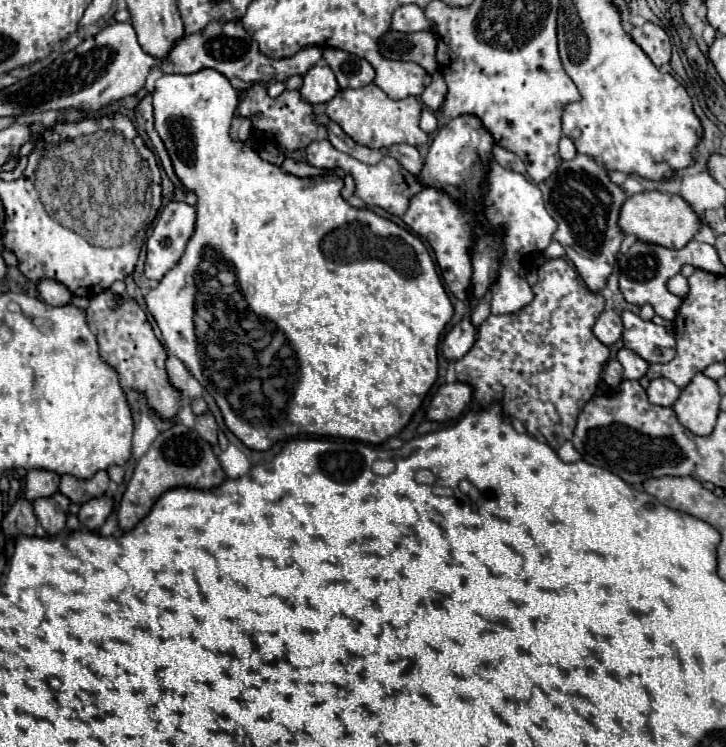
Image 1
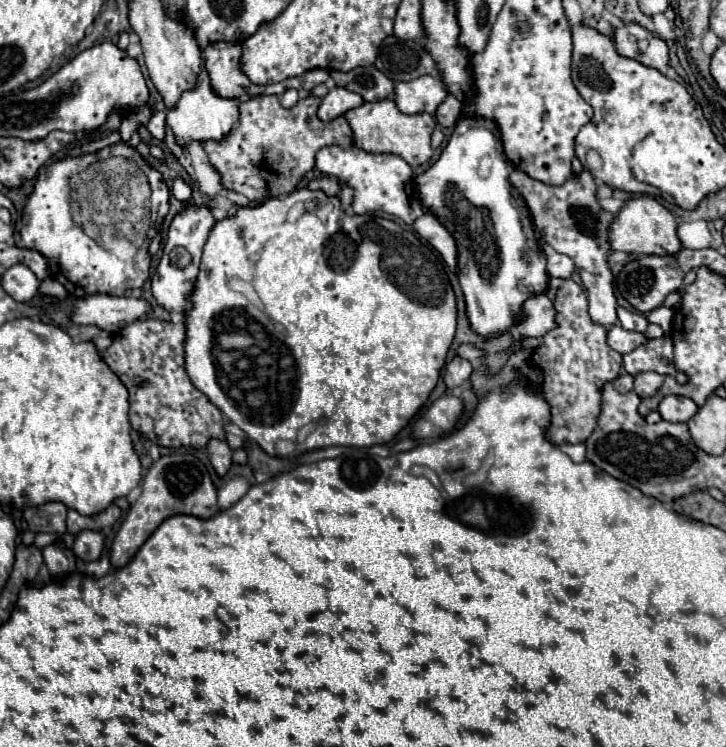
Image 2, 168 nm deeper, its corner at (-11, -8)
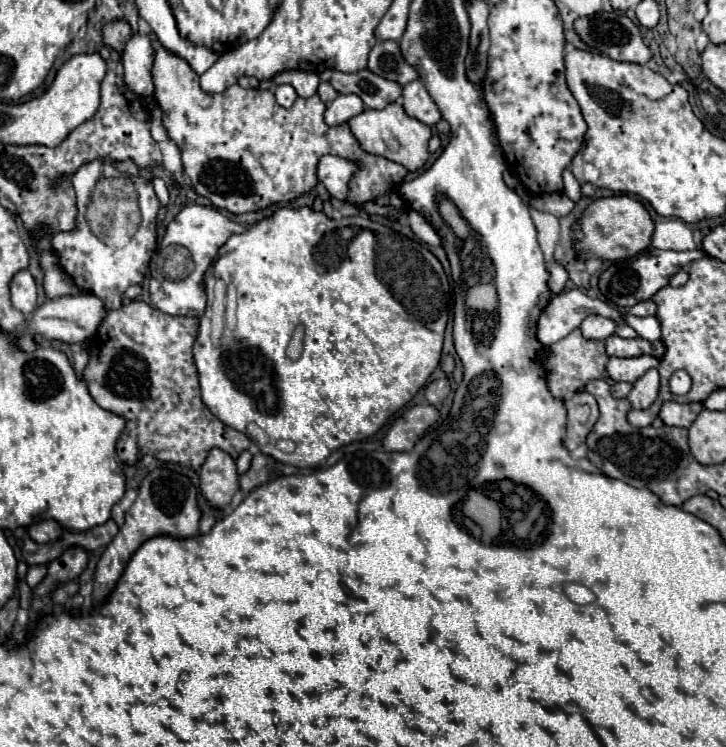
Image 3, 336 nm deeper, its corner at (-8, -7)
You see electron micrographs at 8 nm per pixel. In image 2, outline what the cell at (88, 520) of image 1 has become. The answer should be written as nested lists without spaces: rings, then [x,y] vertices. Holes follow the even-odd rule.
[[[83,530],[77,534],[75,544],[73,544],[73,554],[85,562],[93,562],[101,556],[103,550],[103,536],[101,532],[93,530]]]

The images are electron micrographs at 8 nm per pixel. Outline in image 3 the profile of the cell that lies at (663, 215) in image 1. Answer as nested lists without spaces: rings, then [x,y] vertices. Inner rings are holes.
[[[614,195],[606,199],[596,199],[582,217],[584,239],[576,241],[576,249],[582,257],[600,257],[600,259],[626,259],[642,253],[654,235],[654,221],[642,201],[630,195]]]

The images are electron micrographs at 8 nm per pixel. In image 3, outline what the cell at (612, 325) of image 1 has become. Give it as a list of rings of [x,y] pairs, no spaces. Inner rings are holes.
[[[610,335],[606,339],[606,353],[610,357],[636,357],[644,353],[652,353],[656,357],[664,355],[664,343],[662,341],[646,341],[646,339],[622,339],[620,335]]]

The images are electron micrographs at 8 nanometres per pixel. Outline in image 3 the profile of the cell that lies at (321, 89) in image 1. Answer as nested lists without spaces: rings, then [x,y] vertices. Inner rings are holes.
[[[338,95],[324,113],[324,121],[326,125],[340,125],[346,123],[348,119],[352,119],[354,115],[364,111],[364,103],[358,95]]]

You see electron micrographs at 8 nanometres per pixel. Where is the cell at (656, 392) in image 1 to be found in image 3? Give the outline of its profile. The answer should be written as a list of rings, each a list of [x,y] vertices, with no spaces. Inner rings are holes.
[[[666,401],[660,409],[660,419],[666,425],[674,427],[690,427],[690,423],[696,419],[696,415],[702,411],[702,403],[676,403]]]

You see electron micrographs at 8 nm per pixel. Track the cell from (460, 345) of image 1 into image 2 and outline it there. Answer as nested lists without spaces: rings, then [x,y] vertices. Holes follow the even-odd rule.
[[[455,356],[455,358],[447,364],[447,368],[445,368],[443,382],[445,382],[445,386],[451,390],[451,388],[455,388],[455,386],[461,386],[461,384],[471,376],[471,372],[473,372],[471,364],[469,364],[467,360]]]

